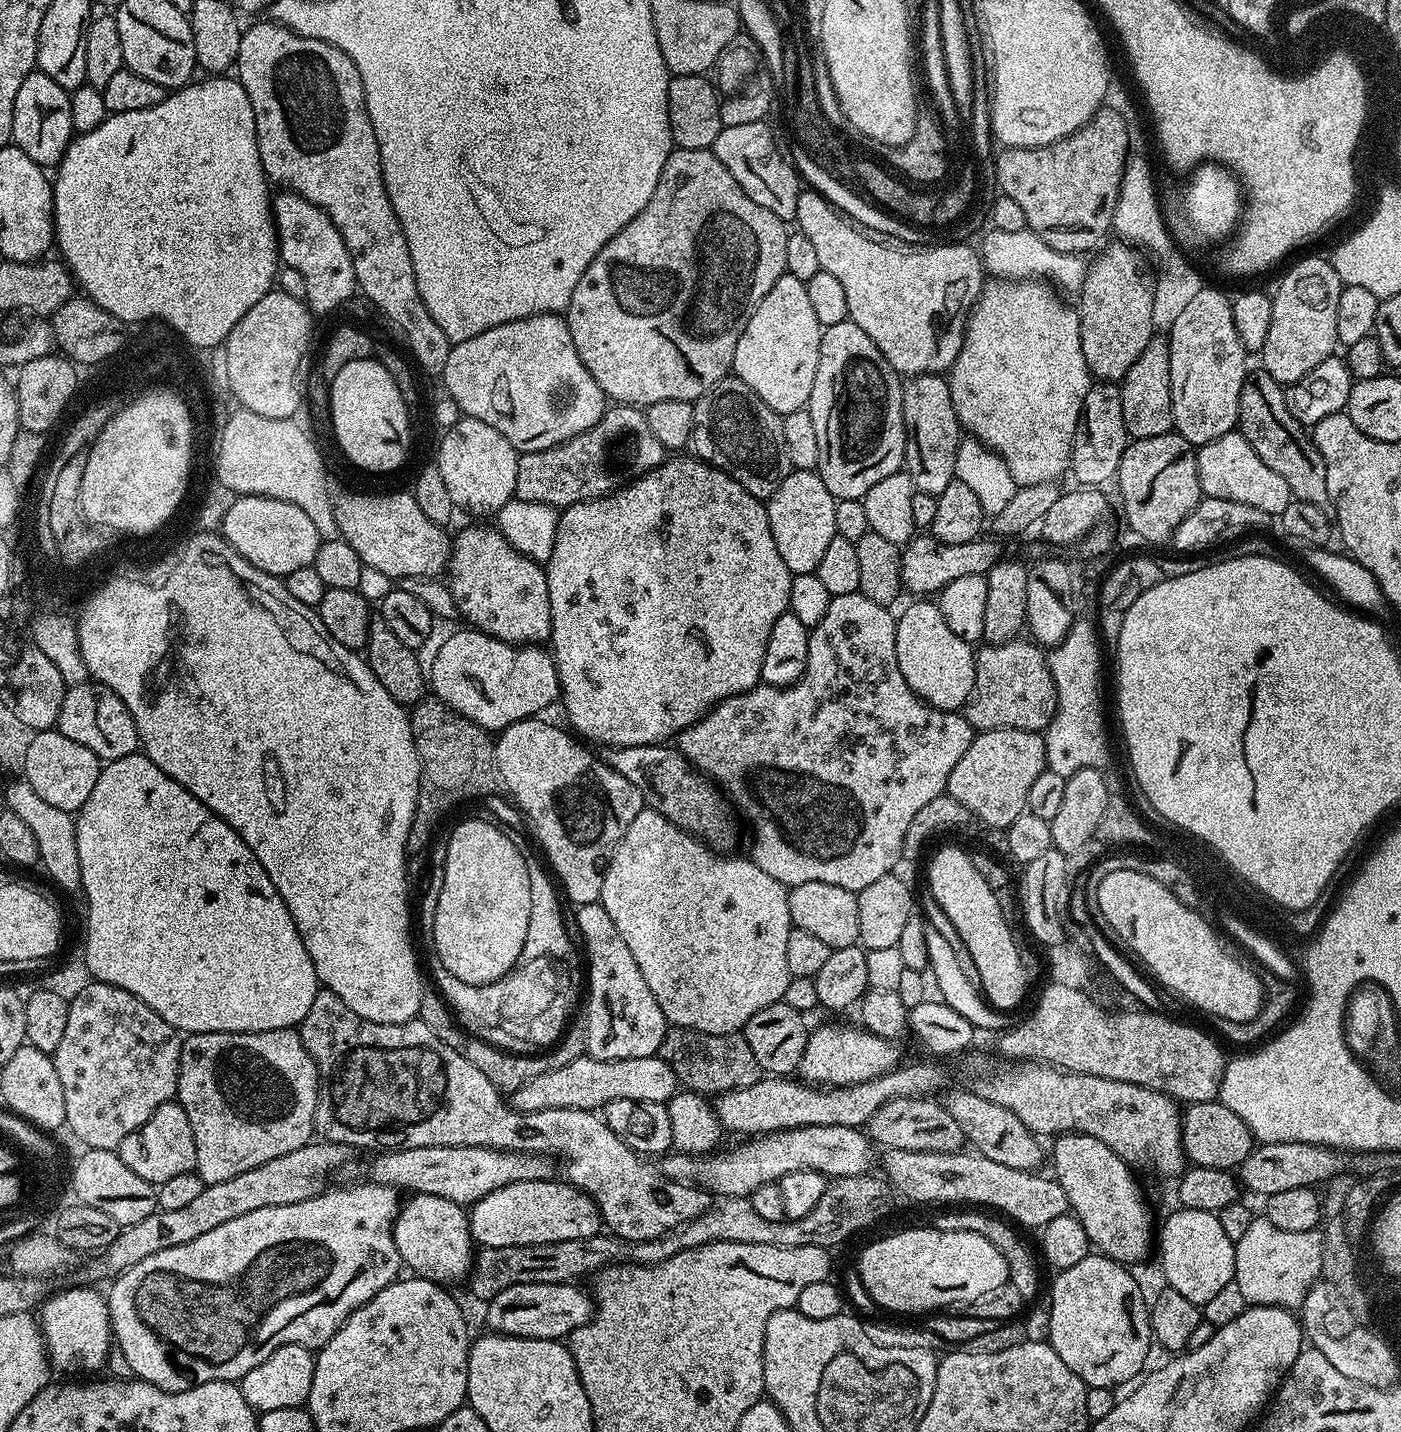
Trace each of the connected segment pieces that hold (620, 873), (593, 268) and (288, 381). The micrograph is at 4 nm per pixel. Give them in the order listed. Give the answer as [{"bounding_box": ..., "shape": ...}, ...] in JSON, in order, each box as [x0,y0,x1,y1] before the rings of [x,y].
[{"bounding_box":[598,810,792,1036],"shape":[[[645,810],[630,822],[626,834],[618,842],[618,846],[608,857],[608,866],[604,870],[602,894],[598,903],[604,907],[606,914],[614,922],[618,934],[626,941],[630,954],[634,954],[634,962],[638,962],[638,970],[642,970],[642,978],[646,978],[646,986],[650,986],[654,998],[658,998],[658,1006],[662,1006],[662,1014],[669,1025],[678,1028],[693,1028],[706,1034],[722,1034],[730,1036],[739,1033],[758,1014],[758,1010],[766,1010],[766,1006],[781,1003],[788,992],[788,967],[786,966],[786,938],[790,938],[792,919],[788,905],[789,889],[778,883],[766,870],[762,870],[751,858],[731,860],[728,854],[717,854],[702,840],[688,832],[683,832],[674,822],[670,822],[662,814]]]},{"bounding_box":[566,148,789,406],"shape":[[[676,148],[671,152],[658,178],[658,186],[654,186],[654,198],[646,202],[646,210],[642,210],[638,218],[622,226],[622,230],[618,230],[618,234],[614,234],[614,238],[610,238],[610,242],[606,242],[606,246],[598,250],[594,262],[586,266],[586,274],[582,274],[578,286],[574,286],[574,294],[566,309],[570,338],[574,338],[574,350],[578,350],[578,358],[582,358],[586,370],[590,370],[594,382],[598,382],[605,397],[612,399],[613,396],[613,401],[633,406],[647,406],[654,402],[666,402],[667,400],[694,402],[702,394],[710,391],[720,380],[725,379],[732,367],[734,350],[738,346],[738,338],[746,322],[752,317],[752,312],[758,306],[758,302],[762,302],[762,298],[770,294],[770,286],[774,286],[774,282],[778,282],[778,278],[785,275],[788,234],[789,229],[785,221],[780,220],[778,214],[770,214],[766,206],[758,206],[758,202],[751,200],[746,190],[742,190],[742,186],[734,182],[730,170],[726,170],[726,166],[718,162],[718,158],[711,150]]]},{"bounding_box":[222,290,313,420],"shape":[[[279,290],[267,292],[230,330],[222,347],[229,367],[231,394],[236,395],[237,405],[248,408],[262,418],[291,420],[300,408],[300,384],[296,375],[304,360],[304,351],[312,340],[313,313],[307,303]]]}]

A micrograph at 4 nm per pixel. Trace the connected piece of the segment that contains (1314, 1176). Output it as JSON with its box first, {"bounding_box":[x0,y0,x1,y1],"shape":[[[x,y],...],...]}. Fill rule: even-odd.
{"bounding_box":[1238,1142,1345,1198],"shape":[[[1274,1142],[1253,1147],[1238,1169],[1238,1179],[1245,1189],[1267,1198],[1281,1190],[1320,1186],[1323,1180],[1336,1176],[1344,1168],[1345,1153],[1310,1142]]]}

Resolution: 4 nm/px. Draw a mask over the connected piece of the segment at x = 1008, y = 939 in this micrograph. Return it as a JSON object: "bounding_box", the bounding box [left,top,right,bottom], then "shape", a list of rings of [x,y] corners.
{"bounding_box":[928,848,1028,1010],"shape":[[[960,848],[938,849],[928,864],[928,888],[941,914],[952,923],[951,931],[974,969],[985,1000],[997,1010],[1018,1007],[1028,992],[1028,972],[1020,961],[1020,948],[1008,925],[1011,924],[1009,917],[1005,916],[990,882],[978,874],[971,855]]]}

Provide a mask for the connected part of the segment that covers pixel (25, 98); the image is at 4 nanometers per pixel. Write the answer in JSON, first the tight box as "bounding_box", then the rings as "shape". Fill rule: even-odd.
{"bounding_box":[11,70,73,166],"shape":[[[39,70],[26,74],[26,78],[22,78],[22,86],[18,86],[18,95],[14,97],[11,143],[21,148],[34,163],[55,166],[60,163],[73,139],[70,93],[58,86],[50,74]]]}

